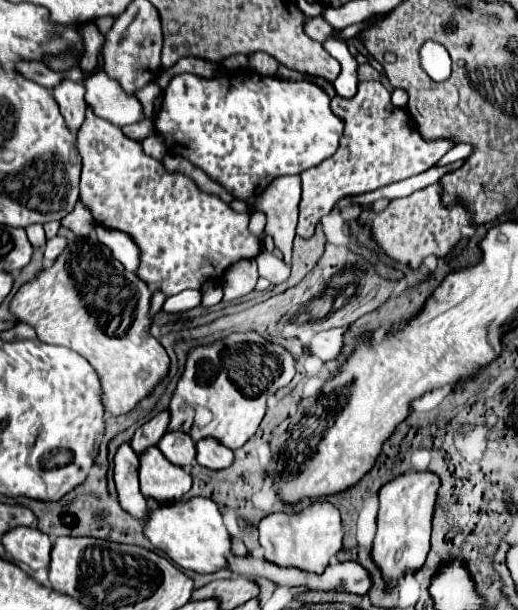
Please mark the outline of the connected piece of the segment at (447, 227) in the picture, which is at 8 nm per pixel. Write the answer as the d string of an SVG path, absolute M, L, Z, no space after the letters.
M432 184L406 198L390 200L388 208L382 212L374 212L368 208L362 212L360 220L372 226L374 240L382 246L382 250L390 258L410 268L418 268L428 254L446 256L452 250L452 246L462 238L460 228L470 224L468 210L464 206L454 204L450 208L444 208L440 196L442 196L442 186Z

